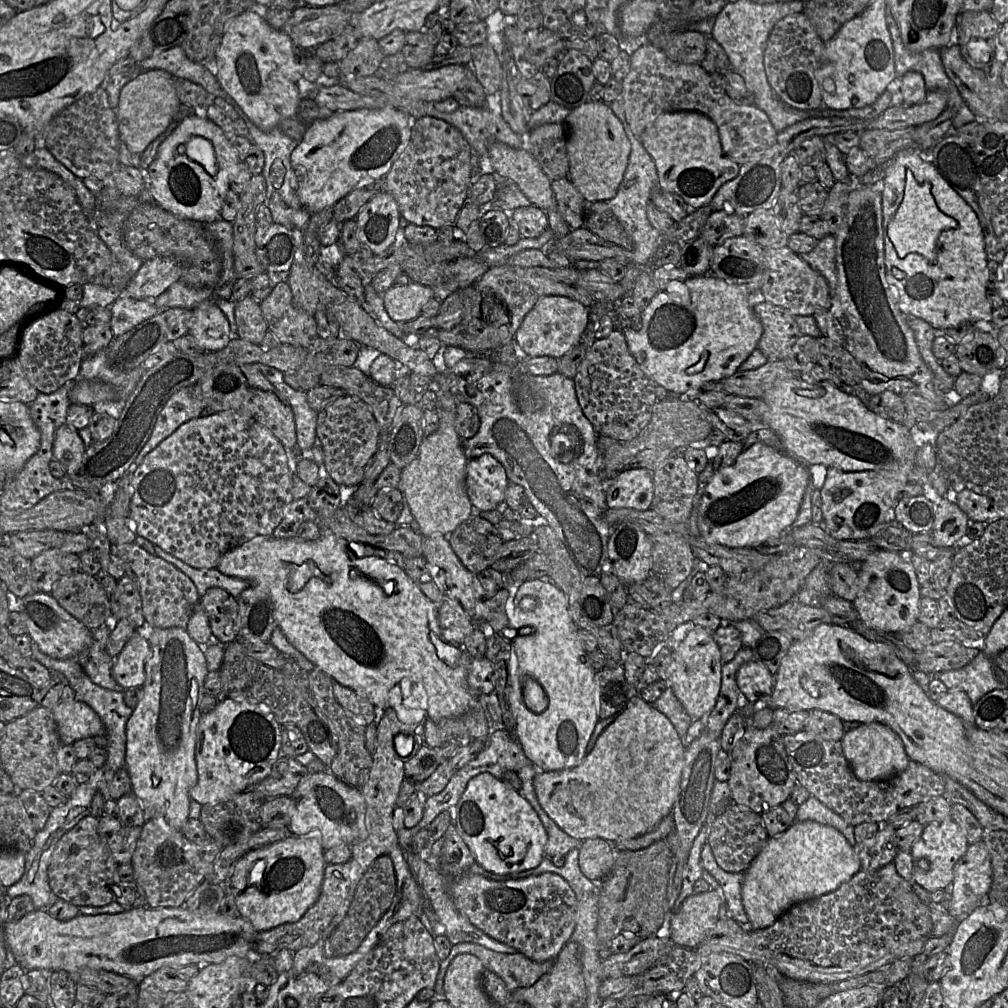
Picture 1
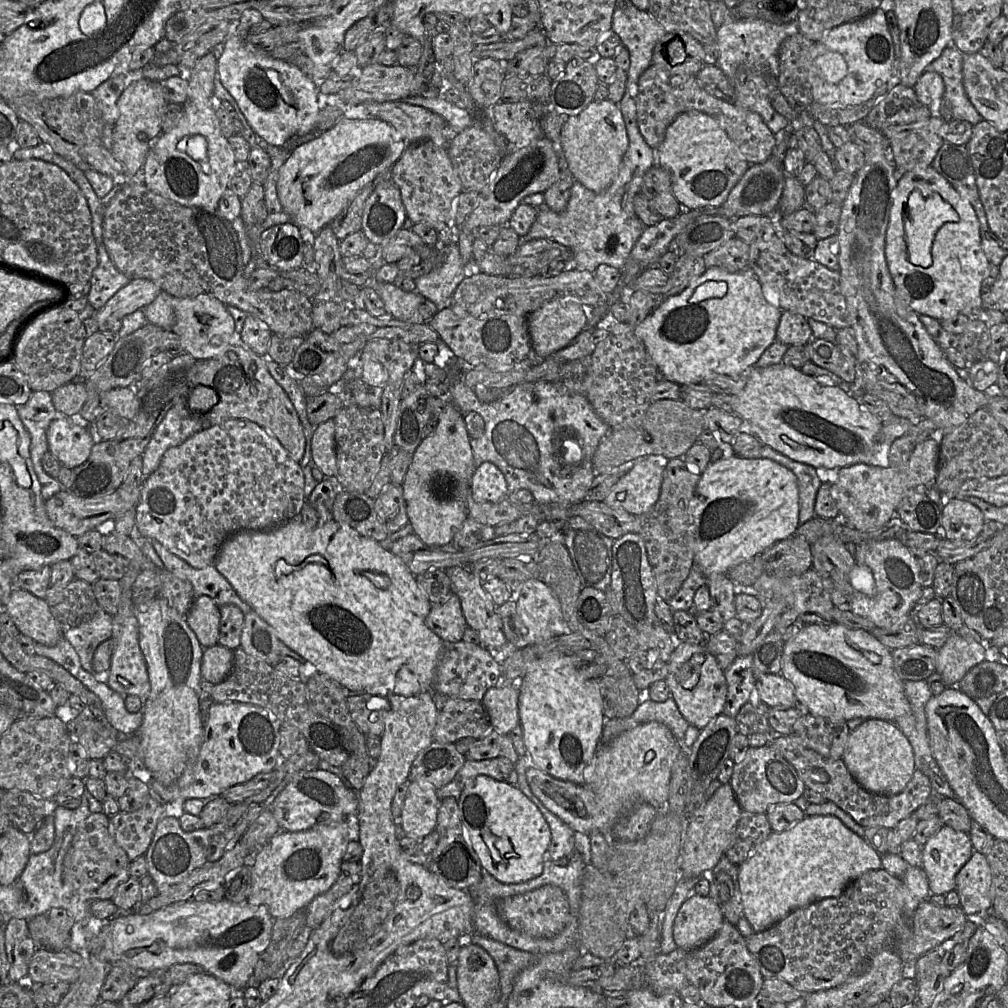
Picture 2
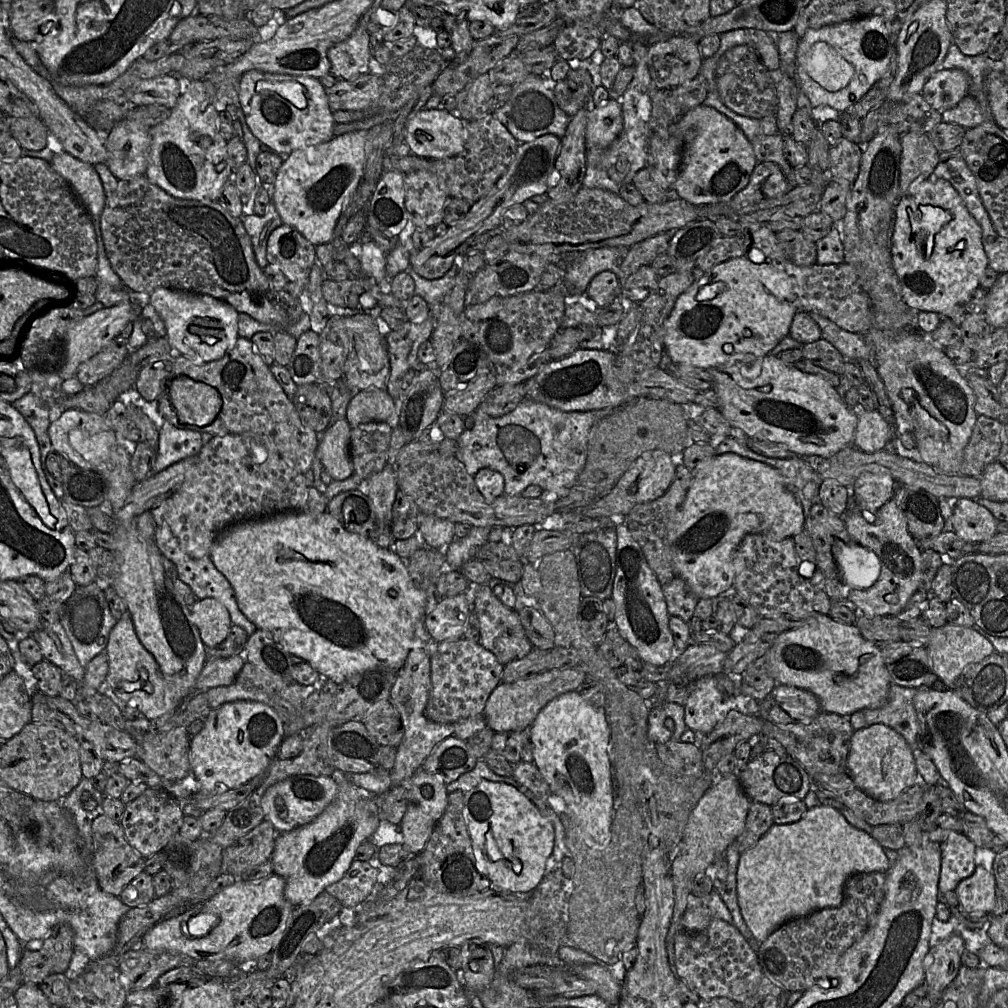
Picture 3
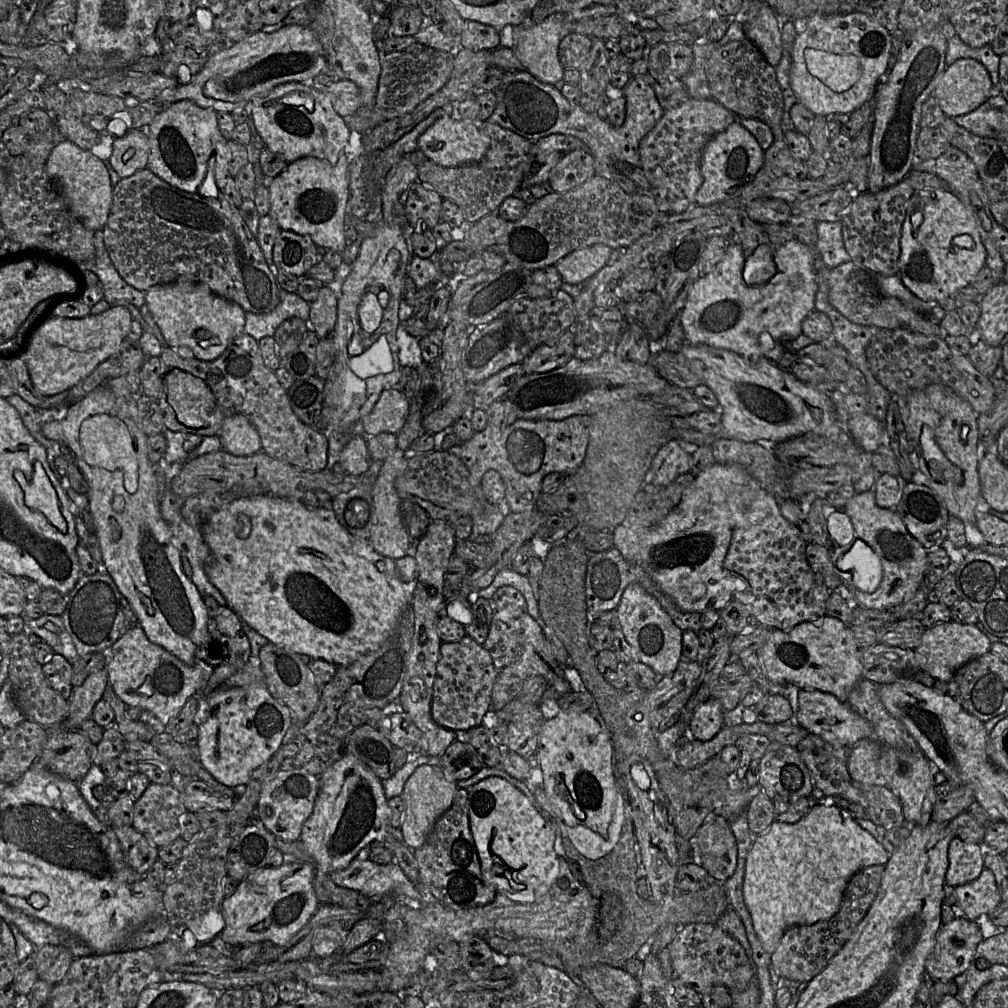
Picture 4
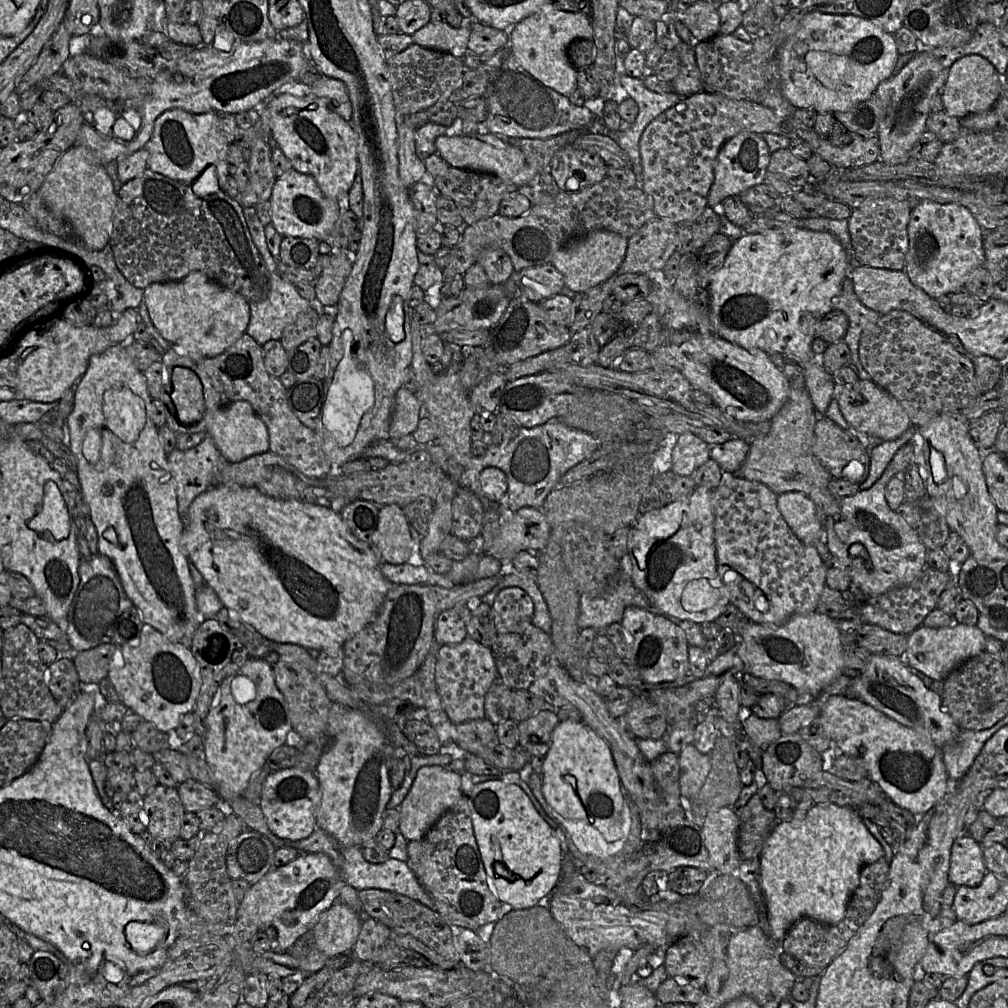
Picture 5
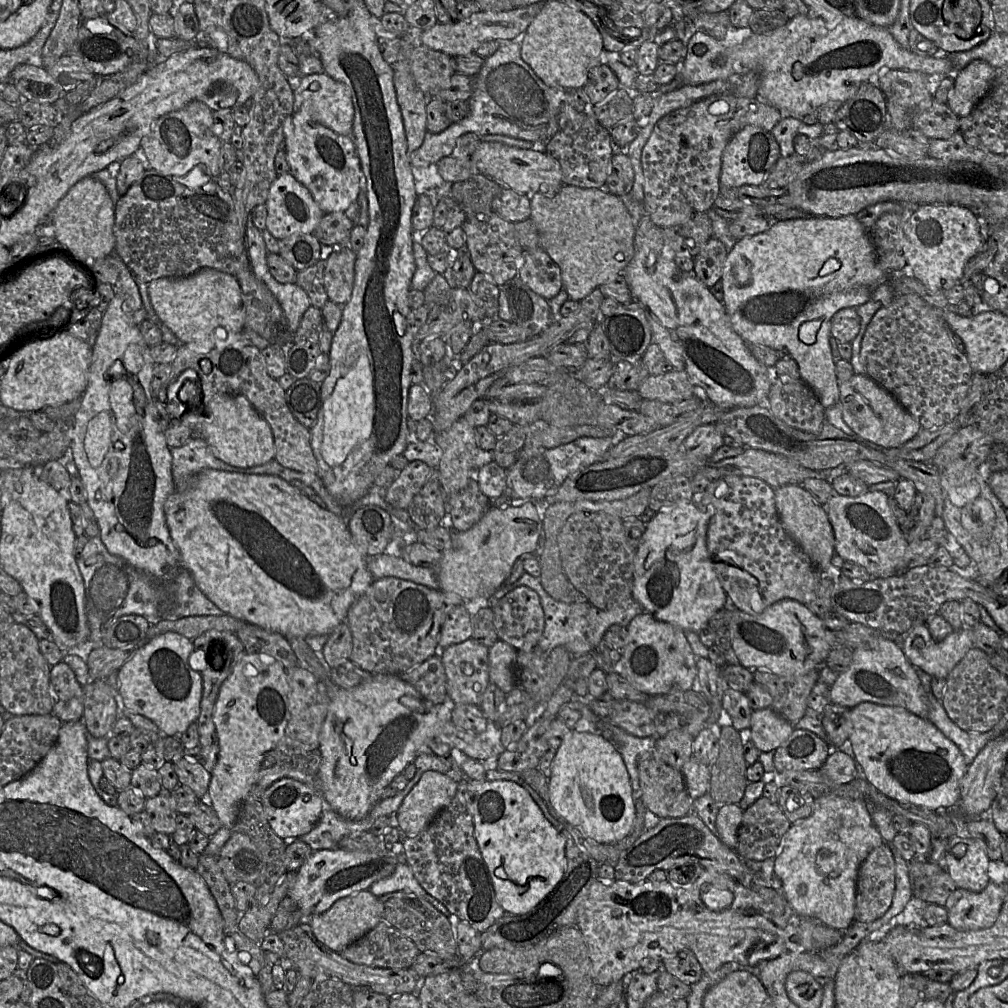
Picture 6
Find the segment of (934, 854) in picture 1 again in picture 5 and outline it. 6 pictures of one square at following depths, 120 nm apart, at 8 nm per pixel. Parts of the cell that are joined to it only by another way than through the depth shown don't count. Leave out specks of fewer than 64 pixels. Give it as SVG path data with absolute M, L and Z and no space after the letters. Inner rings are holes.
M969 834L958 837L951 847L949 881L956 887L977 887L986 871L981 845Z

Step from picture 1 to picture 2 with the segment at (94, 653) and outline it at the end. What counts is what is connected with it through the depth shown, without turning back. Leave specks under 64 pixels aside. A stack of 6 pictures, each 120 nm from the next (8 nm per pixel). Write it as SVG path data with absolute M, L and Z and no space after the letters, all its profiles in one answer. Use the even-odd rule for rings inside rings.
M102 608L85 622L75 627L65 627L64 636L75 649L84 670L94 673L92 667L96 648L114 633L114 617Z

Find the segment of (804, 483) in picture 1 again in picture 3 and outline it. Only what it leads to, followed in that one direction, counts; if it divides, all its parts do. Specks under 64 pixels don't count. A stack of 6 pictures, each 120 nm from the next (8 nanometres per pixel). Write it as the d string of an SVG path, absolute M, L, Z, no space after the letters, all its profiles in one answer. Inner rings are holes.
M725 453L721 455L713 455L710 459L704 462L693 472L691 485L688 489L685 501L681 509L675 515L675 522L671 530L668 533L668 541L671 549L671 555L673 560L673 567L677 576L685 580L690 590L696 595L698 599L711 598L718 599L720 596L725 596L733 588L735 569L733 564L733 558L736 549L743 540L743 538L752 533L763 533L774 540L782 540L784 538L792 538L795 535L801 533L805 529L806 516L798 503L795 496L787 489L783 477L780 472L774 467L758 462L755 460L741 457L734 453Z

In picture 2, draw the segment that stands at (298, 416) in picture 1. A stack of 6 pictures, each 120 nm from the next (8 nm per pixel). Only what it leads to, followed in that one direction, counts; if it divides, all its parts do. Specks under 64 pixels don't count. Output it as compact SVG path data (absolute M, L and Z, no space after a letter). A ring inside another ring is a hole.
M264 357L266 361L267 368L275 379L275 381L283 388L292 404L294 405L301 424L304 429L304 434L306 438L306 446L303 458L300 462L302 468L308 466L313 466L313 461L310 462L312 458L311 442L315 427L308 419L307 409L306 409L306 395L299 386L297 379L293 375L293 367L291 365L278 364L268 357Z

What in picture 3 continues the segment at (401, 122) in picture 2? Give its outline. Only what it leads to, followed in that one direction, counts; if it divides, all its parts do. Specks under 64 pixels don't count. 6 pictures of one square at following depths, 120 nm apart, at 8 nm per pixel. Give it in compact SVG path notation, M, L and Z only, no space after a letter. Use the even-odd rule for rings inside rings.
M441 109L419 110L409 116L405 124L404 142L410 147L411 154L427 159L442 159L460 154L465 146L466 122L458 115Z

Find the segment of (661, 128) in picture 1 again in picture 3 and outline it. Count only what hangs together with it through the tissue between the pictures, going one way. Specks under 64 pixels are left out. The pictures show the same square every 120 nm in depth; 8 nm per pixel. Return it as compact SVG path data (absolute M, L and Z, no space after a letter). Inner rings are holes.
M698 105L672 123L668 132L686 142L673 187L681 200L693 205L727 203L749 183L758 163L752 144L732 120L716 109Z

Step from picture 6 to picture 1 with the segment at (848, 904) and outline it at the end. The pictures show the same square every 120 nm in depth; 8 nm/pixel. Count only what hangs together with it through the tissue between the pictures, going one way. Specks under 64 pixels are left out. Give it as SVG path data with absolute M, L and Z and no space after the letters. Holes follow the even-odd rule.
M807 820L807 821L795 821L785 832L780 835L769 837L768 841L759 852L759 854L755 857L755 859L751 862L749 867L744 872L744 882L742 886L742 902L744 906L744 910L749 918L751 927L753 930L763 930L770 926L772 926L777 919L785 913L792 906L818 898L825 894L835 891L842 884L848 882L856 873L861 870L861 864L859 857L852 845L847 841L845 836L835 829L834 827L820 824L815 821Z

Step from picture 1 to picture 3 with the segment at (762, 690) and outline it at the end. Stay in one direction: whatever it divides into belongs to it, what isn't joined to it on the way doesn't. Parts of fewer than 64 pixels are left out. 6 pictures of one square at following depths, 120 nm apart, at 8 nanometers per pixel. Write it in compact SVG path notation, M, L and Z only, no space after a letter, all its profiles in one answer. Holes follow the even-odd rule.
M777 684L770 696L795 722L809 723L822 712L818 698L804 689Z

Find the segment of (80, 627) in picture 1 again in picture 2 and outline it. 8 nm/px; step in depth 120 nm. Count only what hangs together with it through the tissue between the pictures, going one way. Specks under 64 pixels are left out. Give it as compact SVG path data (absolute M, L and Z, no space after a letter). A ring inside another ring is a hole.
M13 589L4 610L21 634L35 642L54 646L63 637L65 627L53 616L44 598L24 589Z

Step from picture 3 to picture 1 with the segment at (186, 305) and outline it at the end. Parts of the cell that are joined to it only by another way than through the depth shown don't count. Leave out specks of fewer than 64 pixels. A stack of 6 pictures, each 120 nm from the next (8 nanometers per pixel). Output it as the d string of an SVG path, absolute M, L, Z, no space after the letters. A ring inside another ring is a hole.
M213 301L192 309L188 333L205 352L218 351L231 341L230 325L224 313Z

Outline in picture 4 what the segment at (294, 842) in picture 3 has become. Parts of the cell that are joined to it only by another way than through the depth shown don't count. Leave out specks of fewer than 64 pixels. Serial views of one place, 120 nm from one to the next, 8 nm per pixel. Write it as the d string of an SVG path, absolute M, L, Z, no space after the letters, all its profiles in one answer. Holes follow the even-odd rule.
M344 753L319 776L319 780L319 792L313 812L304 822L299 840L312 858L315 872L327 876L333 871L347 868L359 852L371 842L379 840L385 843L390 810L384 794L382 780L367 765L352 755Z

